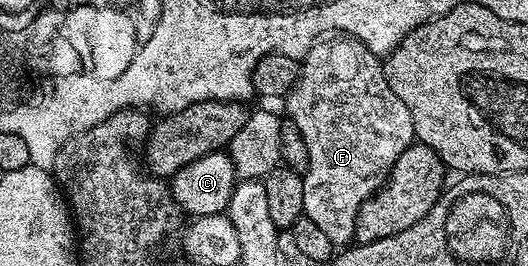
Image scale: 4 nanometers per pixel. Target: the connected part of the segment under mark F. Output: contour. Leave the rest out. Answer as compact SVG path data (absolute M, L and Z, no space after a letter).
M328 35L313 43L310 51L305 53L300 61L300 74L294 83L294 87L288 92L286 104L288 104L288 113L292 116L289 117L291 124L295 125L297 131L300 132L308 152L308 169L302 174L304 178L302 183L303 216L314 219L314 223L325 232L326 236L332 241L333 246L347 246L356 234L356 216L361 203L372 198L373 194L383 186L398 159L398 155L414 143L416 132L414 131L414 123L410 119L410 111L406 111L406 103L402 103L402 99L398 99L398 95L394 95L394 91L390 91L390 83L384 74L381 58L370 52L357 37L347 35Z

